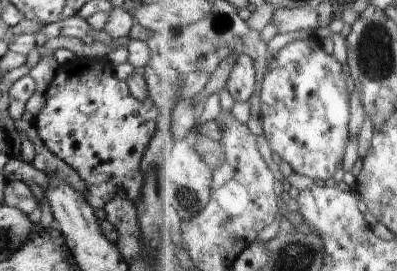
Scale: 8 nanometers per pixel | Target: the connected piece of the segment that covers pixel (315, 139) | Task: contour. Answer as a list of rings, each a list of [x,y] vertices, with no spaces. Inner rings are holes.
[[[308,34],[308,36],[301,37],[295,41],[289,40],[288,44],[281,49],[279,54],[271,61],[272,71],[265,81],[265,89],[263,91],[263,100],[265,105],[263,107],[263,117],[265,119],[265,125],[267,129],[267,138],[270,141],[270,147],[276,151],[282,159],[286,160],[289,164],[292,165],[294,171],[299,174],[307,175],[316,179],[330,179],[338,173],[340,165],[344,163],[344,157],[346,157],[346,149],[348,149],[348,143],[352,138],[353,129],[351,123],[353,121],[353,94],[348,93],[348,79],[344,75],[344,65],[330,55],[330,51],[324,51],[326,43],[322,42],[323,35],[317,34]]]

